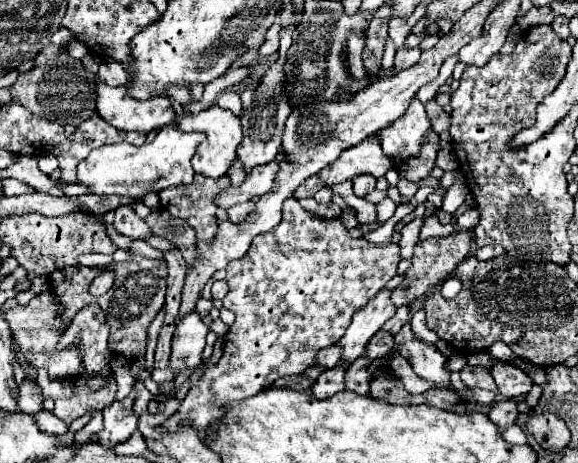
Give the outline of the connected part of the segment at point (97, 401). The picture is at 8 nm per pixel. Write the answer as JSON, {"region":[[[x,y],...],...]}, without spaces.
{"region":[[[81,363],[81,373],[77,375],[77,379],[73,383],[73,397],[71,399],[55,401],[53,415],[57,415],[67,425],[71,425],[71,421],[83,417],[85,413],[89,413],[89,411],[101,411],[103,407],[107,407],[107,403],[113,403],[115,401],[115,393],[117,393],[117,383],[111,377],[111,367],[107,365],[101,371],[101,375],[109,377],[109,381],[99,391],[91,391],[87,379],[93,377],[93,373],[87,373],[83,369],[83,363]]]}

